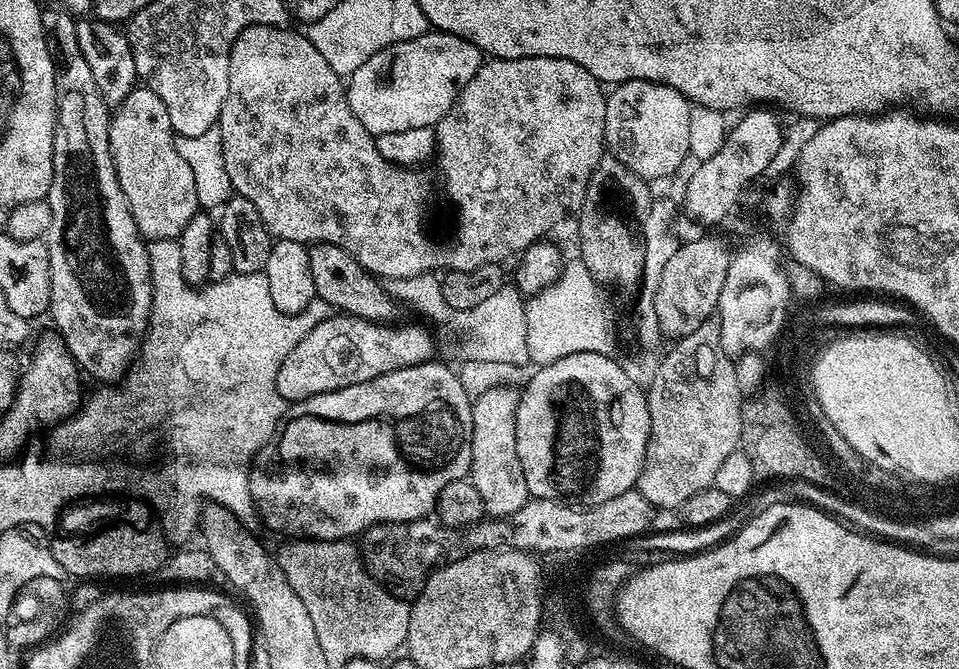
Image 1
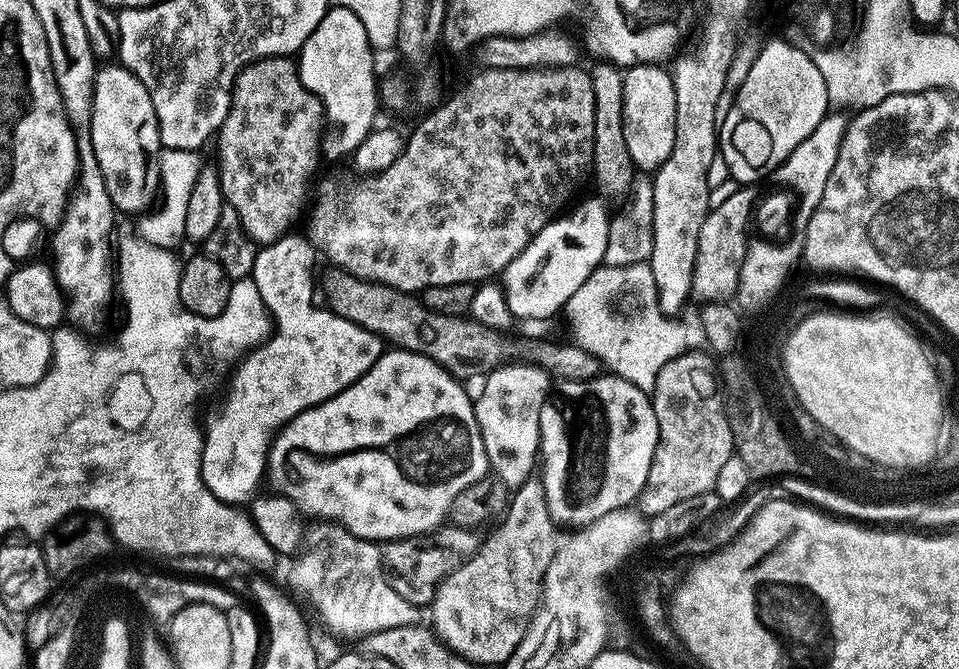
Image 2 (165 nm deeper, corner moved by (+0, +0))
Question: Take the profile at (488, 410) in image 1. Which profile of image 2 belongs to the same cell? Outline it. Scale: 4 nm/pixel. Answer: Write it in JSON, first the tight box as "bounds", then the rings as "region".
{"bounds":[475,362,550,490],"region":[[[513,362],[489,372],[483,377],[481,384],[484,385],[481,386],[480,393],[475,393],[476,421],[482,434],[482,442],[486,446],[486,458],[496,479],[501,480],[509,490],[521,488],[537,467],[540,454],[540,415],[542,406],[550,395],[548,383],[550,377],[544,369],[536,367],[535,364]]]}

